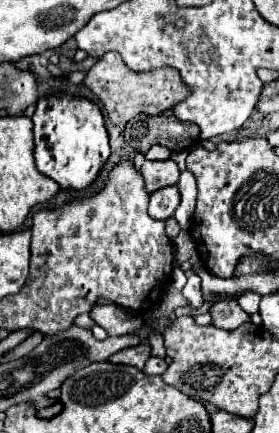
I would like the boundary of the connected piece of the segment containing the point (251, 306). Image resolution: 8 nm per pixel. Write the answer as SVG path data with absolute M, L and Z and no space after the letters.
M244 293L244 295L240 297L240 307L242 307L248 315L258 313L258 303L260 303L260 297L258 297L256 293Z

